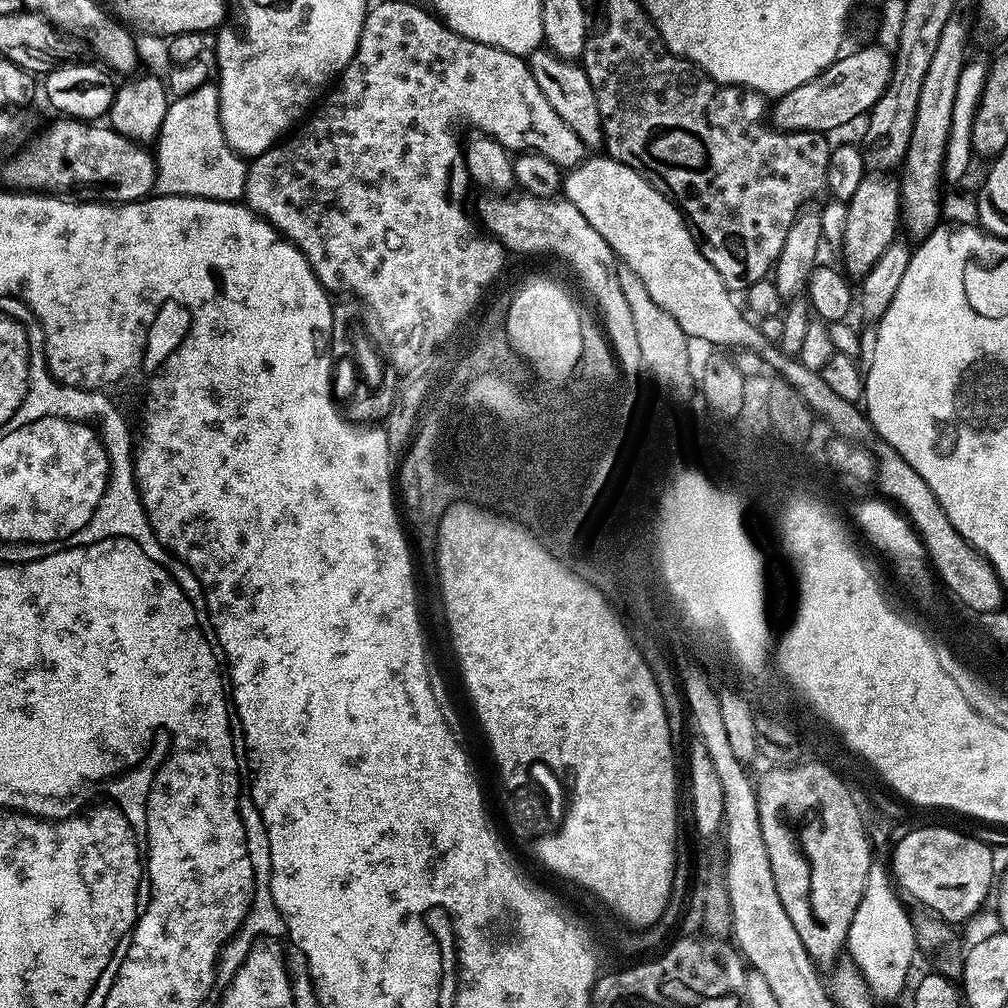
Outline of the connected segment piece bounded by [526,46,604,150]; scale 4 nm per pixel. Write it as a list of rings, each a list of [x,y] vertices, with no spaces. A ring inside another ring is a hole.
[[[546,46],[536,48],[526,59],[528,69],[534,74],[534,82],[538,82],[538,90],[546,94],[546,102],[554,106],[558,118],[562,118],[562,122],[566,122],[566,126],[570,126],[570,130],[582,138],[585,149],[599,149],[604,142],[602,118],[598,114],[598,98],[594,98],[594,86],[590,86],[590,78],[583,63],[562,58]]]

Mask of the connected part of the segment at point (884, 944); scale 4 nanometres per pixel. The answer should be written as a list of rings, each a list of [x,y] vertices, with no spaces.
[[[874,862],[867,874],[862,900],[854,912],[854,920],[850,922],[850,930],[847,931],[845,944],[847,955],[850,954],[851,963],[856,965],[873,995],[879,999],[880,997],[892,998],[900,993],[902,988],[905,989],[909,969],[918,952],[911,913],[906,912],[897,893],[899,894],[899,891],[893,882],[889,869],[885,865],[884,867],[880,865],[880,862]]]

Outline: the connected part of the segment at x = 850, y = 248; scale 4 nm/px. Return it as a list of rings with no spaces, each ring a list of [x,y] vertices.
[[[884,170],[869,171],[862,178],[862,186],[858,186],[858,190],[854,190],[854,194],[846,202],[846,207],[848,213],[842,237],[845,264],[843,267],[853,277],[856,275],[856,278],[860,278],[870,270],[870,266],[874,266],[874,262],[878,262],[882,250],[886,250],[886,246],[890,246],[893,240],[897,239],[898,229],[902,224],[899,179]]]

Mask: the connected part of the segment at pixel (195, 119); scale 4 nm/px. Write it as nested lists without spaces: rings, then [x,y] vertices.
[[[212,82],[175,97],[167,108],[154,144],[156,176],[153,191],[161,196],[205,197],[239,201],[244,194],[247,161],[237,155],[222,134],[219,87]]]

